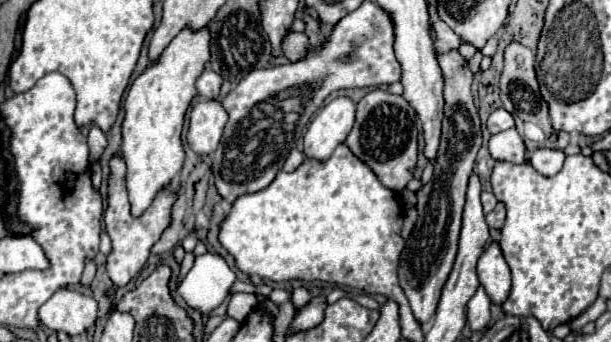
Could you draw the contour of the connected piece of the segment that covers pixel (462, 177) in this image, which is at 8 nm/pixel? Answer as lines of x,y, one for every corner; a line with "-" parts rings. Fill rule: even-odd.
450,50
446,54
436,52
436,60
442,68
444,76
444,122
442,122
442,140
440,150
434,166
432,182
422,186
418,196
418,222
406,240
406,246
400,254
400,266
398,266
398,280
400,288
404,290
410,308
414,312
414,318
420,326
428,324
436,312
440,290
452,270
456,250
458,250
458,234
460,234
460,222
462,222
462,208
464,208
464,196
468,178
474,168
476,152
482,144
482,132
480,132
480,118
478,110
472,102
472,72
468,68
468,62
458,54
458,50

